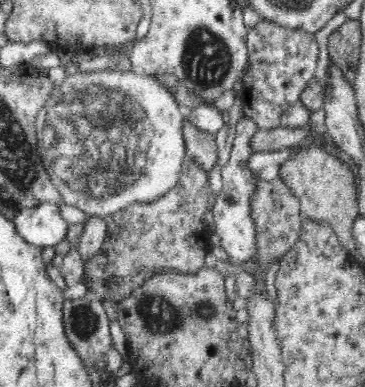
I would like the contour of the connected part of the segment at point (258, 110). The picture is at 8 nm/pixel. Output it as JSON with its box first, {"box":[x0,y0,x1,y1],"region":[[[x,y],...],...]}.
{"box":[244,20,319,129],"region":[[[259,20],[252,28],[248,29],[246,36],[248,59],[251,63],[249,72],[244,76],[247,93],[245,94],[244,116],[253,119],[259,129],[274,129],[280,126],[281,116],[289,110],[289,107],[300,100],[301,93],[307,83],[315,77],[317,70],[317,56],[319,56],[319,44],[312,33],[303,29],[288,29],[273,22]]]}

